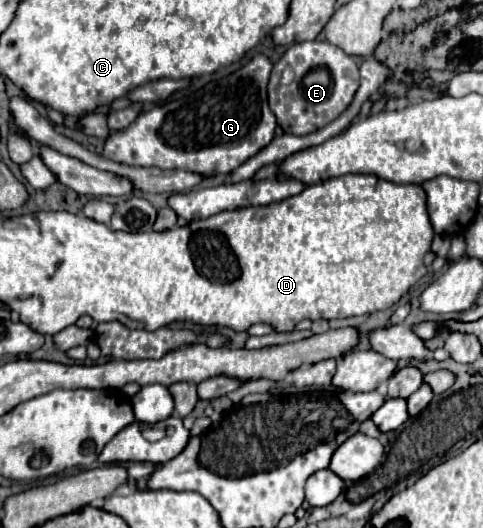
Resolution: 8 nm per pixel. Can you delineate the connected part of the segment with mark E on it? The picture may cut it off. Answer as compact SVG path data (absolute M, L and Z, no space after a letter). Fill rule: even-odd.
M304 41L292 45L274 65L268 83L268 103L278 125L292 135L306 135L334 121L352 103L358 91L358 65L340 47L328 41Z

